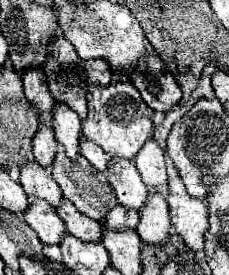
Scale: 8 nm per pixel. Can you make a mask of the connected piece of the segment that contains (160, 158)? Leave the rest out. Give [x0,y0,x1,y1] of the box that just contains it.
[134,137,166,187]

